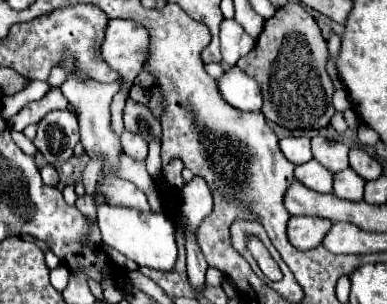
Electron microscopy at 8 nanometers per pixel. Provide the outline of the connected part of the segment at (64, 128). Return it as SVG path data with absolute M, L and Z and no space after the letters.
M52 111L38 123L38 133L34 137L34 145L42 153L48 165L66 163L74 155L74 147L78 143L78 121L68 111Z

